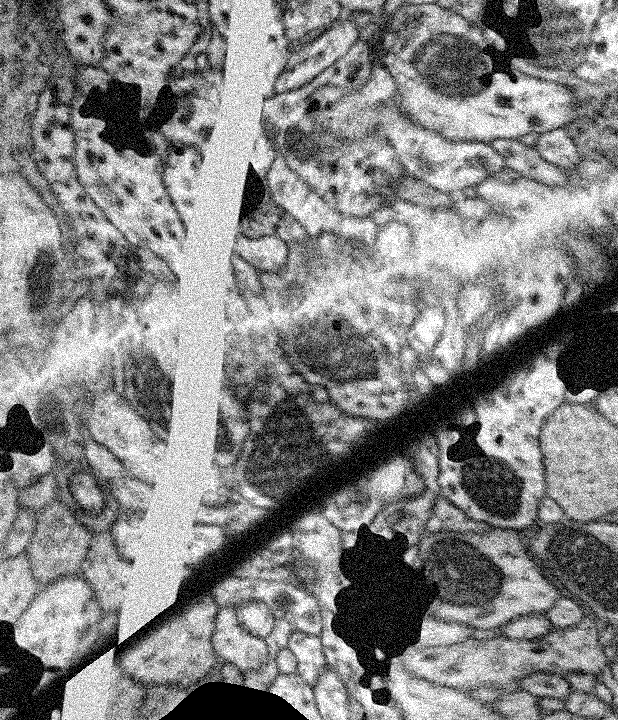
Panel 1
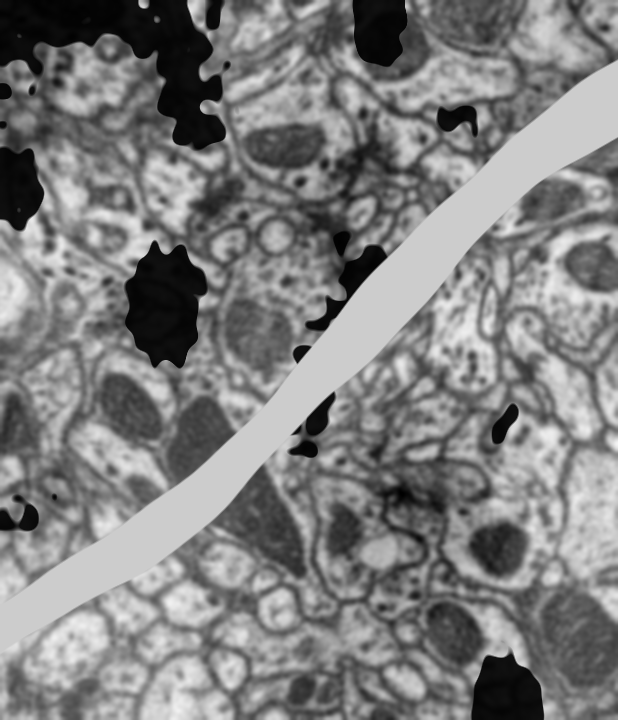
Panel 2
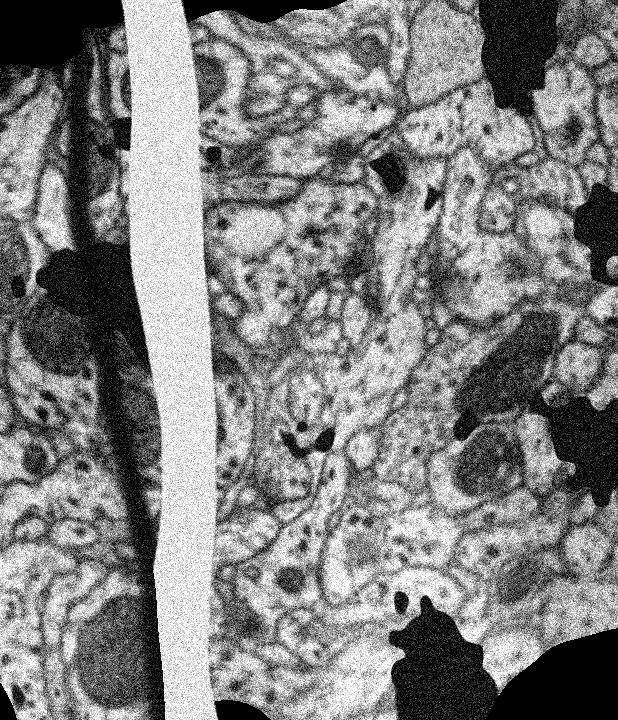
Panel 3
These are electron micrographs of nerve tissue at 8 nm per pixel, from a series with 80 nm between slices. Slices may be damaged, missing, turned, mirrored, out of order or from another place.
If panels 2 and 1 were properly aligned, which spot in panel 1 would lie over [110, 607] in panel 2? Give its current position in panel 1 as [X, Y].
[95, 570]

